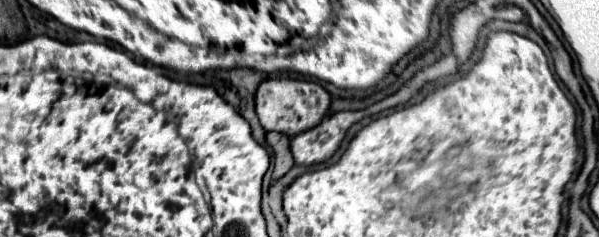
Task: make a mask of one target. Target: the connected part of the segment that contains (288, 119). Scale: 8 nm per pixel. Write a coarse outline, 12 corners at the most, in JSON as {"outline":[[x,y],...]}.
{"outline":[[267,78],[255,106],[261,126],[295,136],[329,112],[311,80]]}

